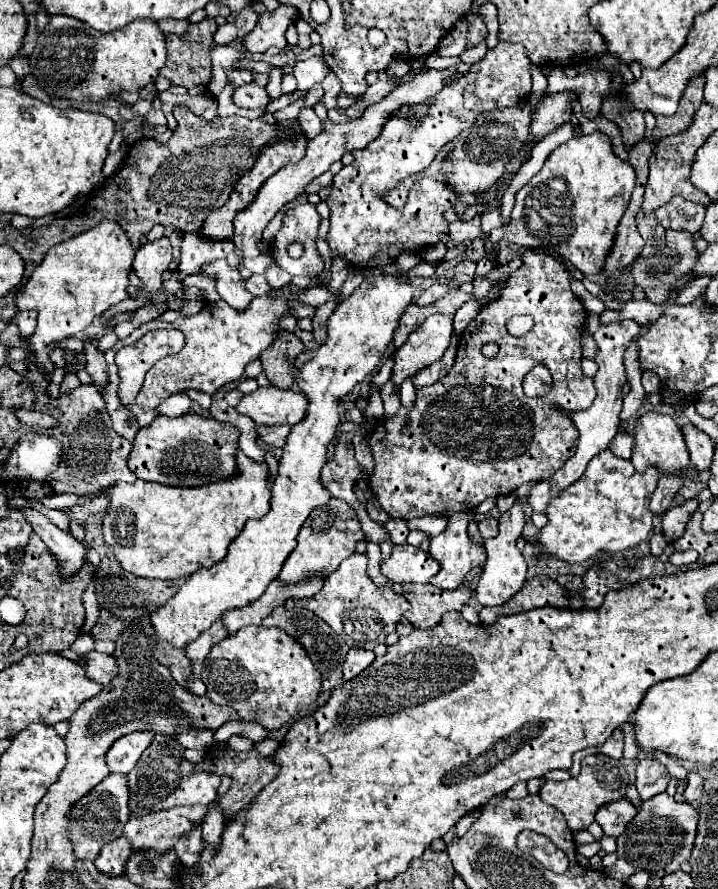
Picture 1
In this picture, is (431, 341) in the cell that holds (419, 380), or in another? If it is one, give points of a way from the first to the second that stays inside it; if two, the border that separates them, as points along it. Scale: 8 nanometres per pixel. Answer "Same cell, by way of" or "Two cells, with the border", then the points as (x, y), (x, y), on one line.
Two cells, with the border (413, 377), (421, 369), (424, 369), (424, 366), (429, 366), (432, 365), (432, 362), (439, 361), (448, 349), (453, 334)

